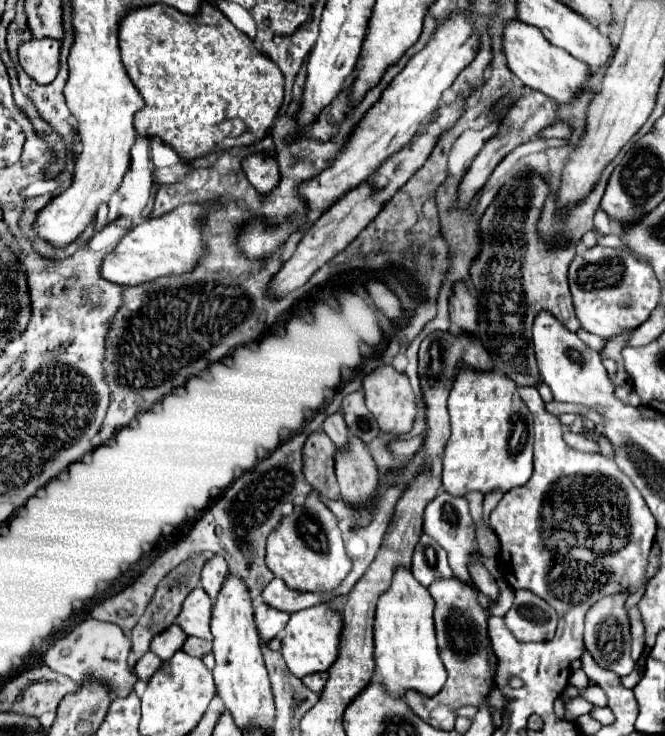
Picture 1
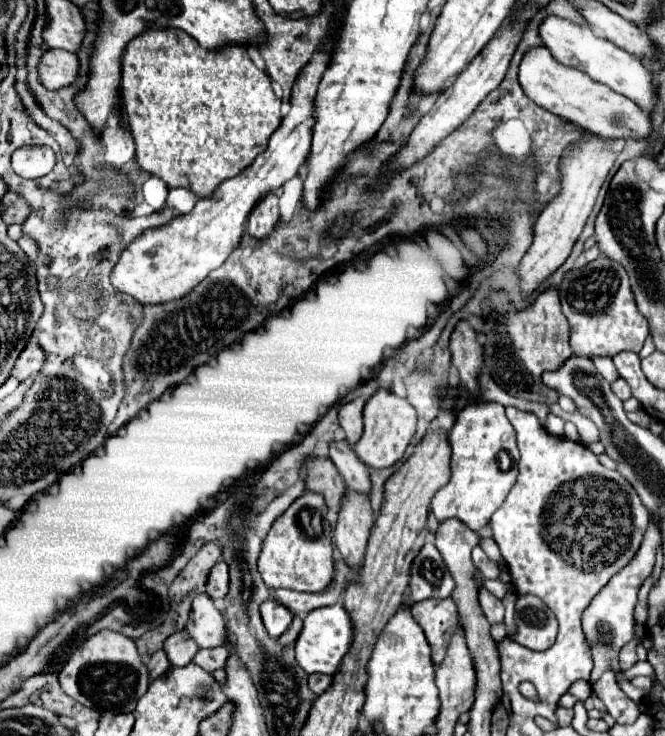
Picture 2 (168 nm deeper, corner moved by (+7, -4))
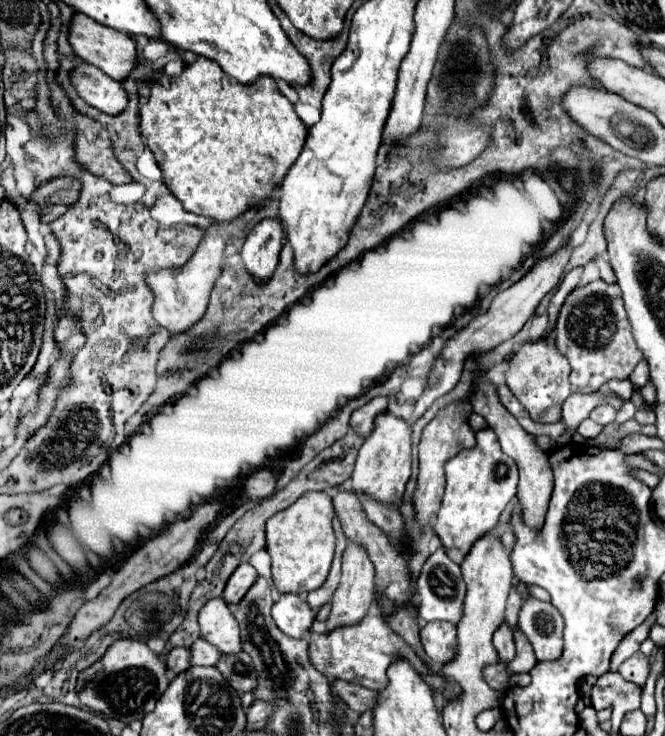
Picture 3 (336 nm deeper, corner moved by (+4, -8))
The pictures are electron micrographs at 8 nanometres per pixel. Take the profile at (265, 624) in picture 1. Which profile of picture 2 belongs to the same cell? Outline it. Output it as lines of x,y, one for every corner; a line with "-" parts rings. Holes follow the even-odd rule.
272,598
260,606
260,614
270,636
282,636
294,618
294,614
286,606

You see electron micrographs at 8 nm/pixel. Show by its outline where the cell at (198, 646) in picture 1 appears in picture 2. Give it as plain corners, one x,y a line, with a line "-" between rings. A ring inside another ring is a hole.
220,646
220,648
206,648
206,650
200,650
194,658
194,662
198,666
202,666
204,670
208,672
214,672
214,670
224,670
226,668
226,660
230,656
230,650
226,646

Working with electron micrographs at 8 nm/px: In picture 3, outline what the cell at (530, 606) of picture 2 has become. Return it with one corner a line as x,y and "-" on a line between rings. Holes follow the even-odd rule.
527,596
519,610
519,628
529,638
537,660
555,660
563,652
563,618
551,602

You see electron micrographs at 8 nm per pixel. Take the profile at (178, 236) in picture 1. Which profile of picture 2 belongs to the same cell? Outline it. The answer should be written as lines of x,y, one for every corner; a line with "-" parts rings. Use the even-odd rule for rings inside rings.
330,40
328,46
324,44
312,58
312,64
304,68
304,76
300,76
292,90
290,112
284,116
276,134
272,134
266,152
262,152
240,176
220,184
212,200
198,200
190,214
174,218
168,226
144,232
140,240
134,240
130,248
124,250
124,256
120,256
116,270
112,270
112,284
116,290
130,294
144,306
166,304
190,294
212,270
226,262
232,250
238,248
254,206
266,194
276,192
292,180
308,156
308,144
312,140
312,96
316,96
316,84
320,84
320,76
328,66
332,44
334,40

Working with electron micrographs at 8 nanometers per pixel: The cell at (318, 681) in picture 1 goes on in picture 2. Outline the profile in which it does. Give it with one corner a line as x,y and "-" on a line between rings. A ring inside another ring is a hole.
310,674
308,676
308,684
310,684
310,688
312,688
314,694
322,694
332,684
332,676
326,676
326,674

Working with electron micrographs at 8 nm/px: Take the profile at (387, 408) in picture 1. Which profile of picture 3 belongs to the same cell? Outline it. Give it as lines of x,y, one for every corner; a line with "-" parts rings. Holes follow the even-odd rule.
391,412
379,414
371,436
359,448
355,470
351,476
353,492
367,494
381,502
391,502
397,506
403,496
405,484
411,476
411,442
413,442
413,430
407,420
397,418

